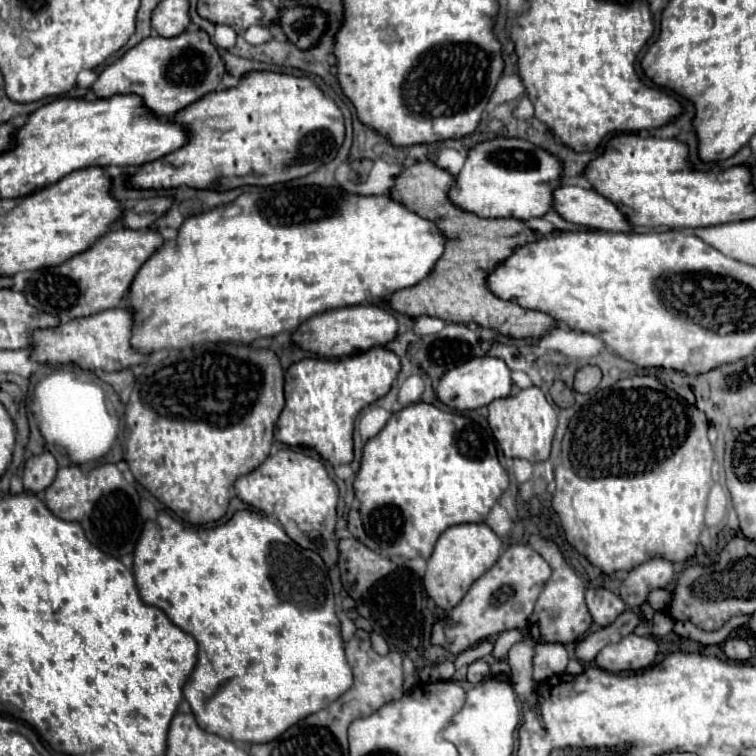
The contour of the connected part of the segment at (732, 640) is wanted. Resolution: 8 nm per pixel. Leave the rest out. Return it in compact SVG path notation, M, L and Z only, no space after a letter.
M729 637L723 643L723 651L733 661L745 661L751 657L751 647L743 637Z

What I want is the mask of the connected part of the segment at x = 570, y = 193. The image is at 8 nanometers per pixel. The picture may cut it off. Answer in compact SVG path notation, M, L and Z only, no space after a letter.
M559 185L553 189L553 209L569 223L601 231L631 231L631 225L617 211L617 207L595 193L573 185Z

